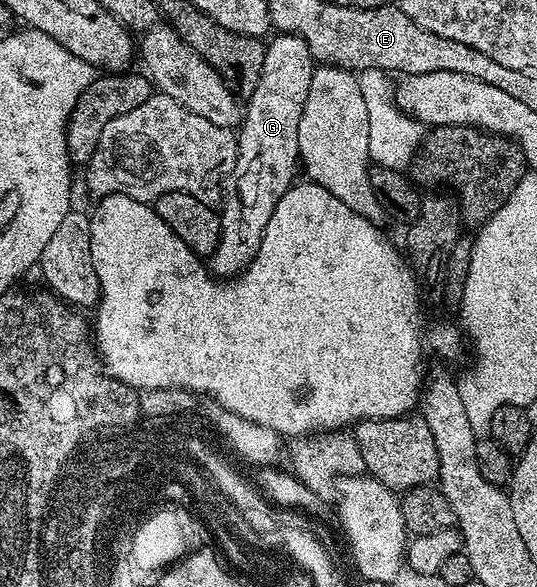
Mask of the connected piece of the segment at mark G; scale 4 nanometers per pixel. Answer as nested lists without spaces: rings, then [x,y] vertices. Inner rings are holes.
[[[276,32],[266,42],[266,47],[261,79],[254,91],[246,98],[243,124],[237,129],[239,154],[231,176],[226,182],[225,196],[219,213],[221,239],[209,258],[210,272],[219,279],[230,279],[249,267],[249,263],[261,247],[265,227],[269,227],[269,218],[273,216],[273,207],[277,207],[281,195],[285,195],[285,191],[291,188],[296,180],[295,169],[297,173],[297,166],[300,164],[297,123],[301,123],[305,99],[309,99],[309,83],[313,83],[317,62],[309,51],[309,43],[305,43],[305,39],[292,33]]]

